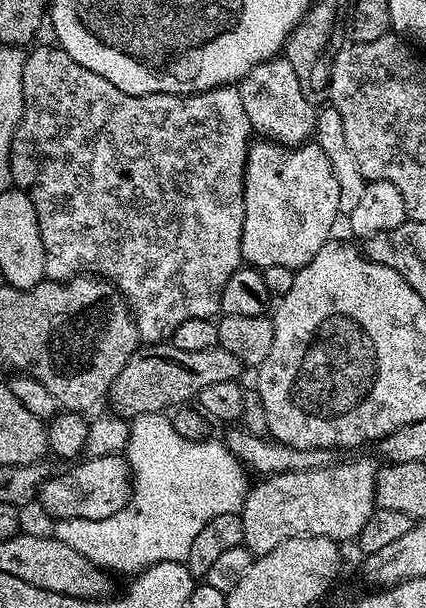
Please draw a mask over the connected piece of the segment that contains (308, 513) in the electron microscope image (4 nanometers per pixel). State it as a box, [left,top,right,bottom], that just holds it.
[238,459,377,557]

